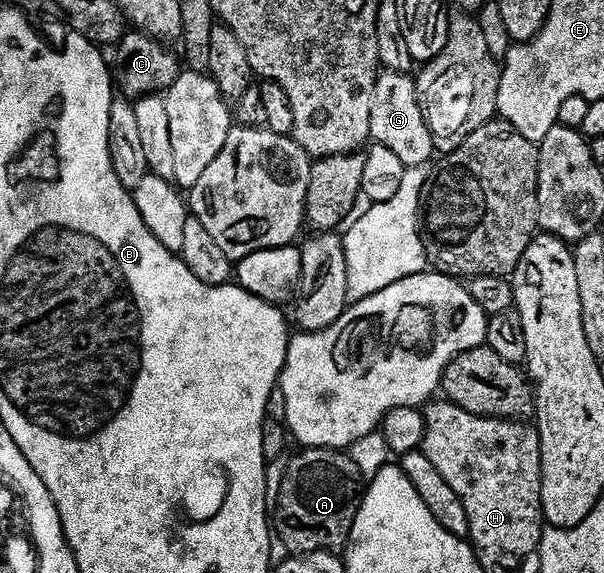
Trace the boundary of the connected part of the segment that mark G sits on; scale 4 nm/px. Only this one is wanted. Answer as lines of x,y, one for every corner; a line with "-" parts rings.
384,70
376,77
376,89
370,110
370,130
371,139
386,146
386,150
393,152
397,158
402,158
405,169
424,168
427,160
436,152
430,126
426,126
426,118
418,102
416,81
403,72

